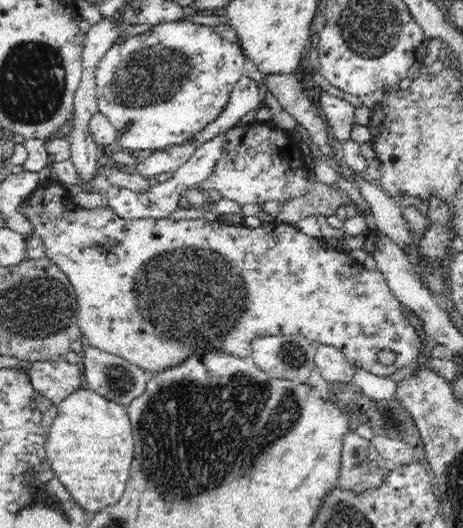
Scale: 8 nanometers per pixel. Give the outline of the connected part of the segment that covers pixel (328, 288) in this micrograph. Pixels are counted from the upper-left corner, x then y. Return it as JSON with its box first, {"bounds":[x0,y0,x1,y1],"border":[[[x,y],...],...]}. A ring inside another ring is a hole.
{"bounds":[20,179,421,377],"border":[[[42,179],[37,181],[37,187],[25,197],[25,201],[20,205],[20,211],[29,222],[31,222],[31,233],[23,235],[28,241],[29,237],[37,236],[42,239],[45,247],[44,258],[49,259],[57,265],[63,274],[69,279],[74,287],[76,298],[78,299],[78,326],[82,331],[84,343],[99,348],[113,355],[117,355],[134,363],[137,367],[148,373],[163,371],[167,367],[173,367],[177,363],[187,359],[193,353],[205,353],[205,349],[217,349],[221,353],[230,353],[237,357],[249,357],[251,354],[251,344],[257,337],[267,336],[292,336],[298,335],[309,338],[312,341],[323,345],[336,347],[346,357],[350,364],[356,368],[374,373],[380,377],[388,377],[401,367],[415,364],[415,359],[421,353],[421,340],[404,317],[404,307],[402,303],[391,293],[390,287],[386,283],[385,277],[377,271],[367,271],[364,265],[359,265],[348,254],[338,250],[326,248],[323,243],[294,226],[285,222],[266,222],[257,228],[249,228],[246,225],[235,226],[232,223],[222,221],[208,221],[206,218],[171,220],[170,218],[139,218],[123,219],[106,205],[95,208],[83,208],[75,203],[65,185],[59,180]],[[382,349],[391,349],[395,353],[395,365],[383,365],[379,363],[377,355]]]}

